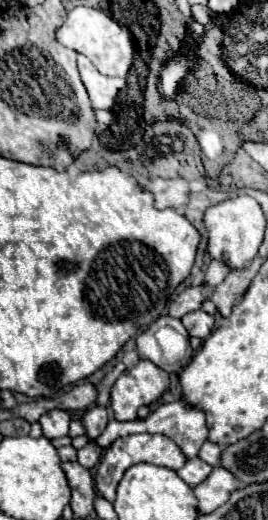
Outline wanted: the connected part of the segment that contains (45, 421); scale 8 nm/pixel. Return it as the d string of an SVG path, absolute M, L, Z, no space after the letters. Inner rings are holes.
M51 410L51 412L47 412L39 418L39 424L43 428L43 436L49 438L49 440L67 436L69 422L71 422L71 418L65 410Z

